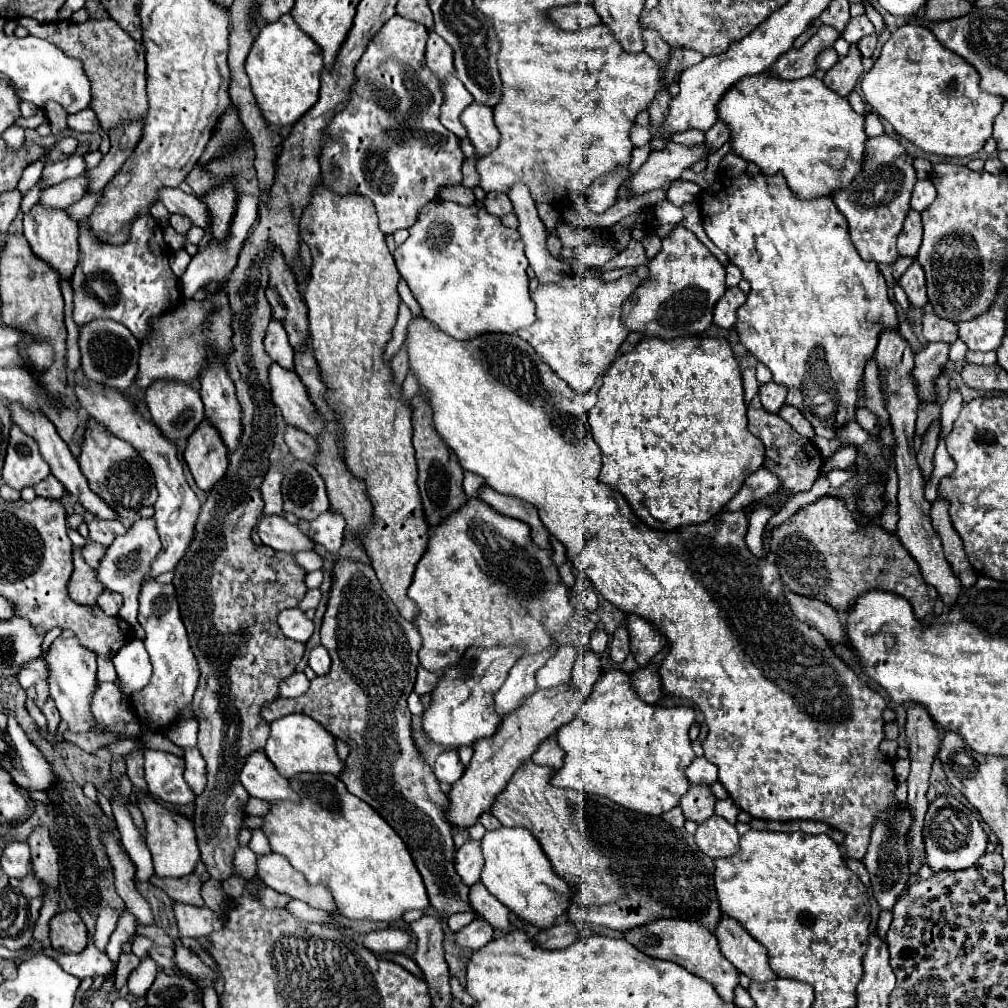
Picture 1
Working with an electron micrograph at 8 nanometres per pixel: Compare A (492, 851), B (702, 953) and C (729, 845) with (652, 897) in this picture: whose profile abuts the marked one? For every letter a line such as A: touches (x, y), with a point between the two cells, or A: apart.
A: touches (543, 851)
B: touches (672, 918)
C: touches (701, 848)

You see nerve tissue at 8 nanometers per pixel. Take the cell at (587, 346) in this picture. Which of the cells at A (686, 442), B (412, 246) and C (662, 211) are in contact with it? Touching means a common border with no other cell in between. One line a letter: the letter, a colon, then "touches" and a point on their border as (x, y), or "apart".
A: touches (609, 366)
B: touches (535, 314)
C: apart

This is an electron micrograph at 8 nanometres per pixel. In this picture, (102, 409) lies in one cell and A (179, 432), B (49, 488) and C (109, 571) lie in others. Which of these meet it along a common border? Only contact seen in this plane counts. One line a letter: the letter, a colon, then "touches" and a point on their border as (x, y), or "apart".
A: touches (160, 431)
B: apart
C: touches (158, 551)

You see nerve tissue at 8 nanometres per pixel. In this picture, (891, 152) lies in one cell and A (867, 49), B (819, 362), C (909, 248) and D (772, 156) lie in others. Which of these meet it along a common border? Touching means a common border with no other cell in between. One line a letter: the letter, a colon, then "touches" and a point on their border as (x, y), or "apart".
A: apart
B: touches (849, 234)
C: touches (899, 232)
D: touches (858, 171)

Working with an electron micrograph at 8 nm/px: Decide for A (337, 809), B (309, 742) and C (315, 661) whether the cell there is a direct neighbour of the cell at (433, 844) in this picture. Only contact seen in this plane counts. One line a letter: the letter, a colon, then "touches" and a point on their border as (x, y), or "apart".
A: touches (396, 834)
B: touches (312, 718)
C: touches (330, 658)

